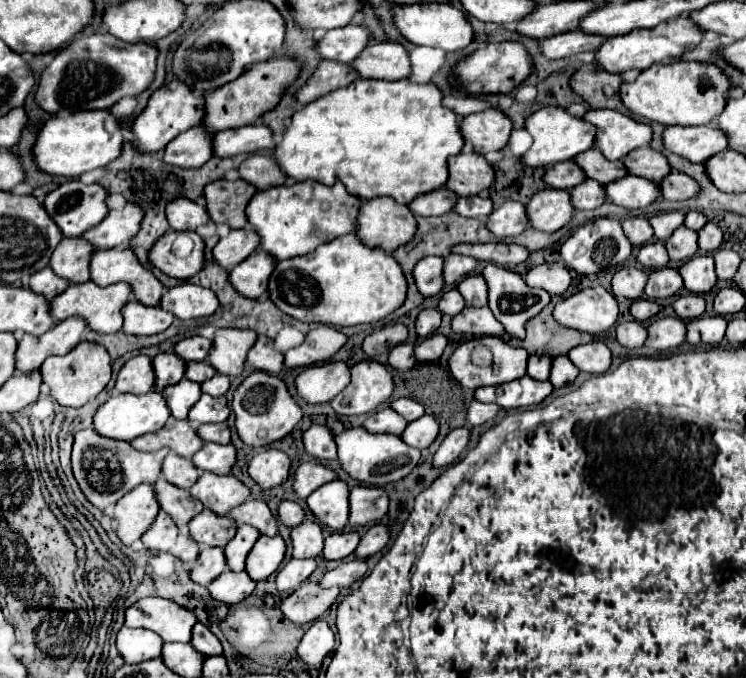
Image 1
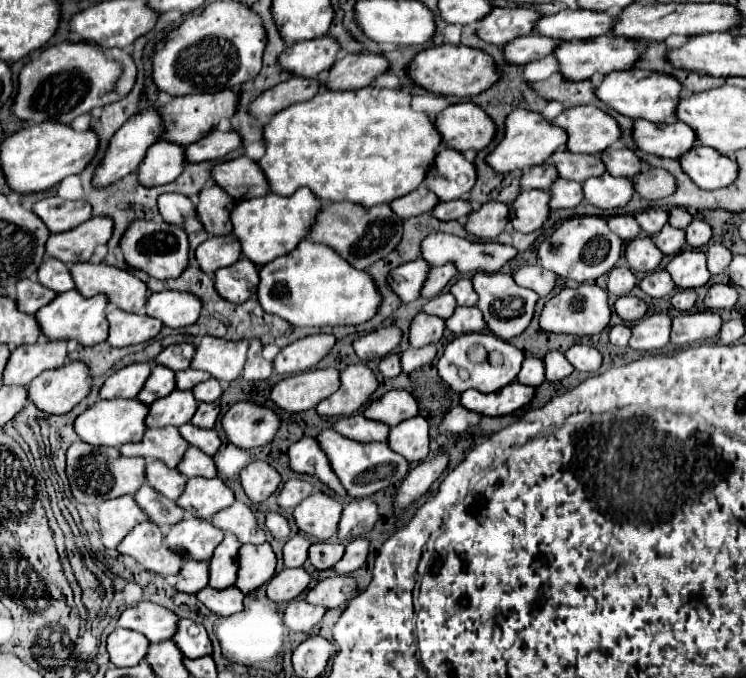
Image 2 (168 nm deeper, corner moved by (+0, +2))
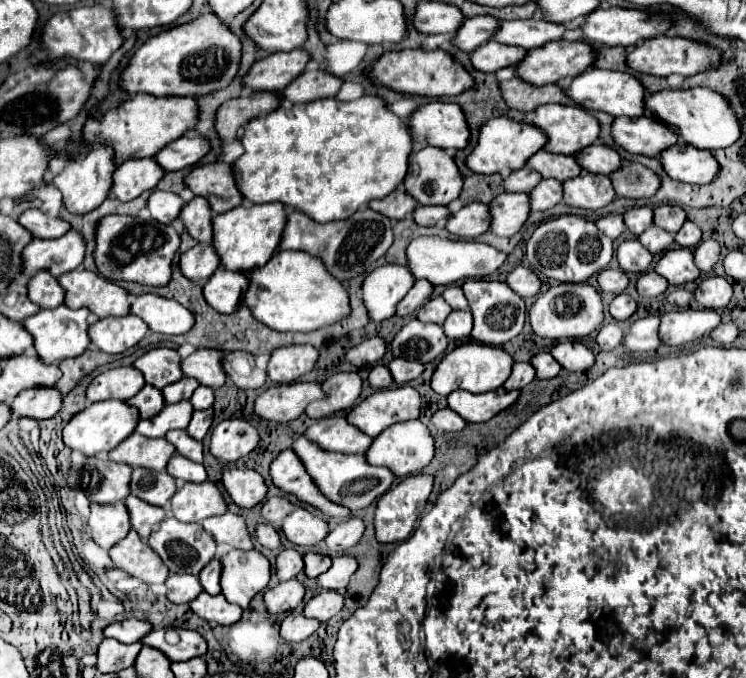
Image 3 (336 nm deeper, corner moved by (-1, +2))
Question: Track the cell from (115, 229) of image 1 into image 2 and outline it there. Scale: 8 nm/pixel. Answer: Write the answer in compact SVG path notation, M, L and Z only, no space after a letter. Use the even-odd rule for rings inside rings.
M90 217L78 227L50 235L46 241L46 255L74 265L88 261L98 245L104 245L112 233L112 221L108 217Z

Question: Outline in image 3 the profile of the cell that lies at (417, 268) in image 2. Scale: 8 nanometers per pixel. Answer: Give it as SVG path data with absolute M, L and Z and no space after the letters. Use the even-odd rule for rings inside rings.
M383 265L363 281L363 301L371 313L371 321L379 323L395 315L397 303L413 287L415 277L407 265Z

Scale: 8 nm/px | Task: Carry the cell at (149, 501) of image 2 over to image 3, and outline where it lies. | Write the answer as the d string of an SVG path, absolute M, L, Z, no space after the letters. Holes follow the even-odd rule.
M129 495L125 499L125 505L131 513L131 525L143 537L143 541L147 541L149 535L165 519L165 509L163 507L155 507L155 505L151 505L151 503L135 497L135 495Z

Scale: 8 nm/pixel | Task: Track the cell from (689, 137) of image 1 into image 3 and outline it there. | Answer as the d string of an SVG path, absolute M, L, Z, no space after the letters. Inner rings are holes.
M615 117L613 137L615 137L615 143L623 147L625 151L647 155L647 157L659 157L663 149L669 149L671 145L677 145L679 141L679 135L655 117Z

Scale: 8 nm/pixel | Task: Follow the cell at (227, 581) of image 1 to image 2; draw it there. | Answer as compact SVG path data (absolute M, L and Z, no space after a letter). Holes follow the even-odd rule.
M206 587L200 593L196 593L196 597L202 605L206 605L212 613L216 613L220 617L230 617L244 609L244 605L242 605L244 595L236 587L228 587L222 591Z

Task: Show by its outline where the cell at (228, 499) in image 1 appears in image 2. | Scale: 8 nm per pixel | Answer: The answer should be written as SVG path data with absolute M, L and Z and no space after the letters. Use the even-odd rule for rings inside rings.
M192 477L176 503L198 519L210 519L234 503L234 493L218 477Z

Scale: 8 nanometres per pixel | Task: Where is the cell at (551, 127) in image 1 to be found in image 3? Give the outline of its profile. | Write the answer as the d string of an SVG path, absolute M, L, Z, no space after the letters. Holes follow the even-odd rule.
M497 117L487 121L481 127L479 133L479 143L473 149L473 153L467 157L467 165L475 171L475 173L483 173L483 175L491 175L491 173L509 173L515 169L521 169L527 165L529 157L537 151L541 151L547 143L547 135L537 129L531 123L521 123L521 121L513 121L509 117Z

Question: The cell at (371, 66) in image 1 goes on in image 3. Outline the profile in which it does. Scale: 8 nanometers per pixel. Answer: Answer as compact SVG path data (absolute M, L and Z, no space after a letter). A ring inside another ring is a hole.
M307 69L285 89L283 99L289 99L291 103L309 103L323 97L335 97L341 85L343 79L325 69Z

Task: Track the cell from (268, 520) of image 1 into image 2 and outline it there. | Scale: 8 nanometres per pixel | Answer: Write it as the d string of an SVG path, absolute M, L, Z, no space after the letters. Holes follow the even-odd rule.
M234 503L212 517L212 525L222 531L230 531L240 543L260 545L266 541L266 533L258 527L254 513L244 503Z

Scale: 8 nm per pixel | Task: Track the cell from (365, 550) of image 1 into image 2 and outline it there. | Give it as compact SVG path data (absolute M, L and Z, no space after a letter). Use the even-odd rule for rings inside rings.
M358 537L358 539L350 541L350 545L346 545L344 557L334 565L334 571L338 575L350 575L352 571L356 571L364 565L366 555L368 555L368 541L364 537Z

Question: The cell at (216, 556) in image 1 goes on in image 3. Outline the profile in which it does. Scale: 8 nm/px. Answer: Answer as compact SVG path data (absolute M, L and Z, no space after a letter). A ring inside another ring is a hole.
M193 573L169 575L169 579L165 581L165 587L167 587L167 597L173 603L189 603L199 593L203 593L199 577L193 575Z

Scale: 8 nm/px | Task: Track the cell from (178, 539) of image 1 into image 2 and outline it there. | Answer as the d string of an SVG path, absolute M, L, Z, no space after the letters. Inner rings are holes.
M150 521L136 525L116 549L120 555L128 555L138 561L150 573L168 577L180 571L182 559L166 549L164 533Z

